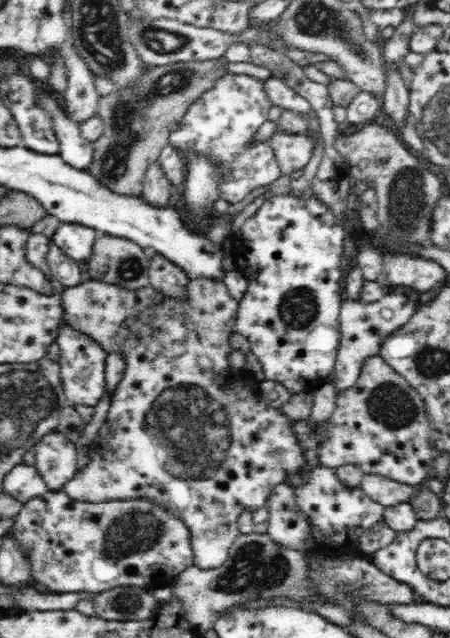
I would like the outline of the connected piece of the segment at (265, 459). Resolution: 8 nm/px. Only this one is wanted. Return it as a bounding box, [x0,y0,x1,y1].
[62,277,307,570]

